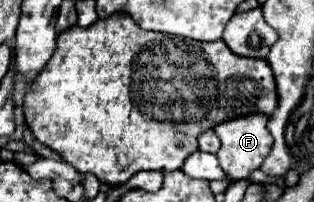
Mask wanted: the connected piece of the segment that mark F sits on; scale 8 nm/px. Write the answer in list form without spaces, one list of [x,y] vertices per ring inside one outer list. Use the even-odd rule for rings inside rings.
[[[242,115],[238,119],[230,119],[226,123],[218,123],[214,127],[216,135],[222,141],[222,147],[218,151],[218,159],[220,159],[220,167],[224,169],[226,175],[230,175],[232,179],[246,179],[252,171],[260,169],[262,161],[266,159],[266,155],[270,153],[272,147],[272,135],[266,127],[268,117],[266,115]]]

